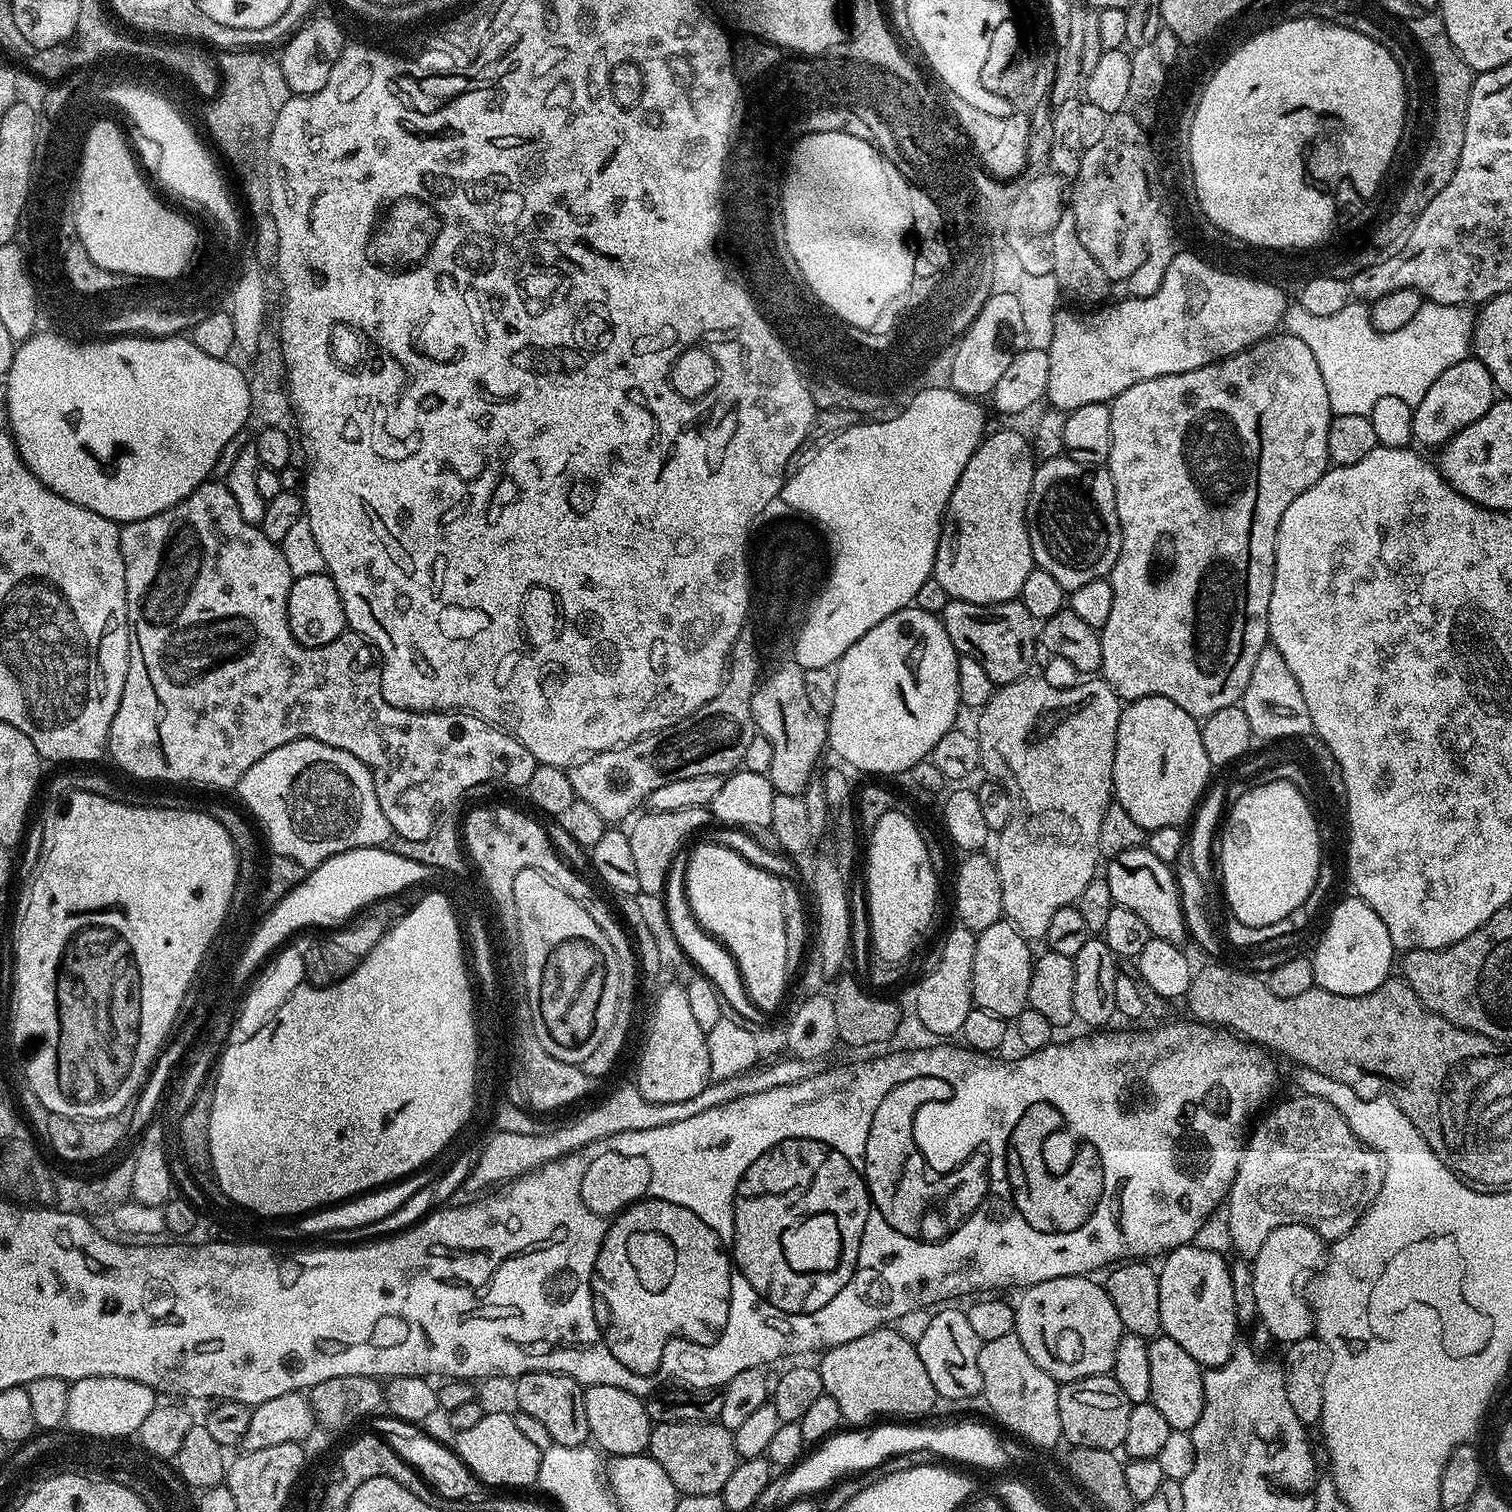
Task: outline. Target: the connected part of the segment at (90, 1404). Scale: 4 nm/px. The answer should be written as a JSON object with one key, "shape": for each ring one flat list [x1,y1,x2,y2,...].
{"shape":[[109,1376,82,1378,71,1381,68,1417,76,1427,88,1432,102,1433,106,1430,109,1434,115,1434,128,1430,131,1434,136,1434,139,1433,146,1414,150,1414,150,1410,155,1408,157,1403,157,1393,142,1382]]}

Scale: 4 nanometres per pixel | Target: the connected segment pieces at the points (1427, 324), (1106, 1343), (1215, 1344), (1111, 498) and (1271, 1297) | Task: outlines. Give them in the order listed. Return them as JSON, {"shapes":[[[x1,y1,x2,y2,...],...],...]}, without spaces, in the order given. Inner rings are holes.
{"shapes":[[[1349,302,1338,314,1330,317,1315,317,1301,306,1289,307,1286,313,1286,328,1291,335,1302,338,1306,346,1318,361,1318,370,1322,370,1322,382,1326,382,1326,395,1330,397,1330,406,1337,416,1358,414,1368,416,1374,410,1378,398,1402,398,1409,406,1414,406,1426,398,1426,390,1450,366,1469,359,1474,327,1474,312,1471,307,1458,304,1433,304,1425,302,1402,326,1402,330,1377,332,1370,319,1370,308,1364,302]],[[1063,1276,1050,1278,1046,1282,1038,1282,1023,1289,1020,1304,1015,1305,1015,1335,1026,1346,1026,1354,1038,1362,1042,1370,1046,1370,1058,1382,1081,1380,1091,1376,1103,1376,1111,1373,1114,1366,1114,1354,1118,1350,1120,1337,1125,1330,1118,1318,1118,1310,1114,1310,1114,1302,1110,1302,1108,1289,1103,1283,1095,1284,1088,1276]],[[1199,1243,1183,1244,1180,1248,1173,1248,1171,1252,1163,1257,1164,1265,1159,1265,1158,1275,1158,1310,1160,1311,1160,1326,1163,1335,1169,1336,1174,1342,1178,1342,1178,1346,1182,1346,1182,1350,1186,1350,1186,1354,1190,1354,1190,1358,1194,1358,1194,1362,1198,1362,1201,1369,1207,1370,1222,1366,1232,1356,1233,1350,1238,1347,1236,1340,1236,1330,1238,1331,1238,1323,1236,1321,1235,1304,1234,1304,1234,1287,1231,1281,1231,1270,1229,1261,1224,1261,1216,1252,1211,1252,1208,1248,1199,1248]],[[1067,455,1037,463,1034,482,1032,483,1030,498,1028,499,1028,533,1030,534,1030,546,1032,547,1032,559,1035,567,1046,570,1046,574,1051,574,1058,582,1058,586,1071,590,1078,586,1086,586,1086,582,1094,582,1095,580,1111,577,1112,567,1118,562,1118,554,1122,546,1122,530,1118,522,1118,502,1114,494,1114,482,1111,474,1100,466,1085,466,1074,462,1068,459]],[[1290,1223,1272,1230,1262,1244,1262,1249,1252,1258,1252,1274,1254,1297,1256,1299,1257,1317,1260,1324,1276,1340,1291,1344,1313,1333,1315,1329,1315,1317,1312,1314,1311,1305,1306,1301,1308,1287,1313,1283,1317,1274,1327,1263,1327,1243,1317,1234,1313,1228,1302,1226,1298,1223]]]}

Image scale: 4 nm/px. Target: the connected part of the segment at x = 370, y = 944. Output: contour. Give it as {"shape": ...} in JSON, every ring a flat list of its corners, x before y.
{"shape":[[372,910,369,911,366,918,350,922,346,926,312,930,301,935,295,941,300,948,300,961,303,963,300,973,302,979,299,984,324,982,325,988,342,982,342,978,346,978,351,972,358,970,362,963,367,963,366,954,370,954,370,950,374,950,374,946,378,946,378,942,382,942,382,938,389,930,390,917]]}

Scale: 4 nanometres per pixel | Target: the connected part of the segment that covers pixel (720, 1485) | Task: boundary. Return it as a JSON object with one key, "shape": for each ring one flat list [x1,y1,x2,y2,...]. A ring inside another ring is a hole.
{"shape":[[719,1422,658,1424,653,1427,646,1452,654,1458,654,1462,658,1462,658,1466,662,1466,662,1470,666,1470,677,1493,685,1496,714,1496,726,1486,738,1463,732,1433,733,1429,725,1428]]}

